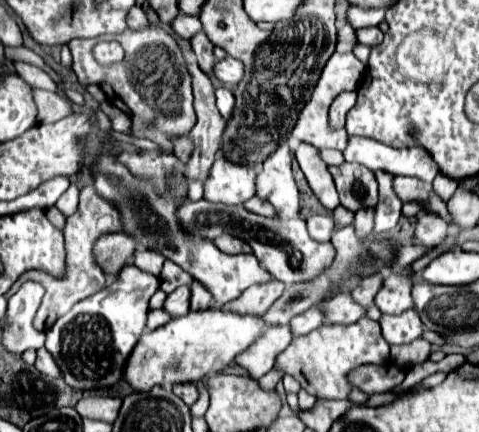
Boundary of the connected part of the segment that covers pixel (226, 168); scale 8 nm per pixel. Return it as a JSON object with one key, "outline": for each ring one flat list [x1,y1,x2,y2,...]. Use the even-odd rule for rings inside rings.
{"outline":[[218,157,212,165,208,183,204,183,204,199,212,203,242,205,256,195,256,165,234,163]]}

